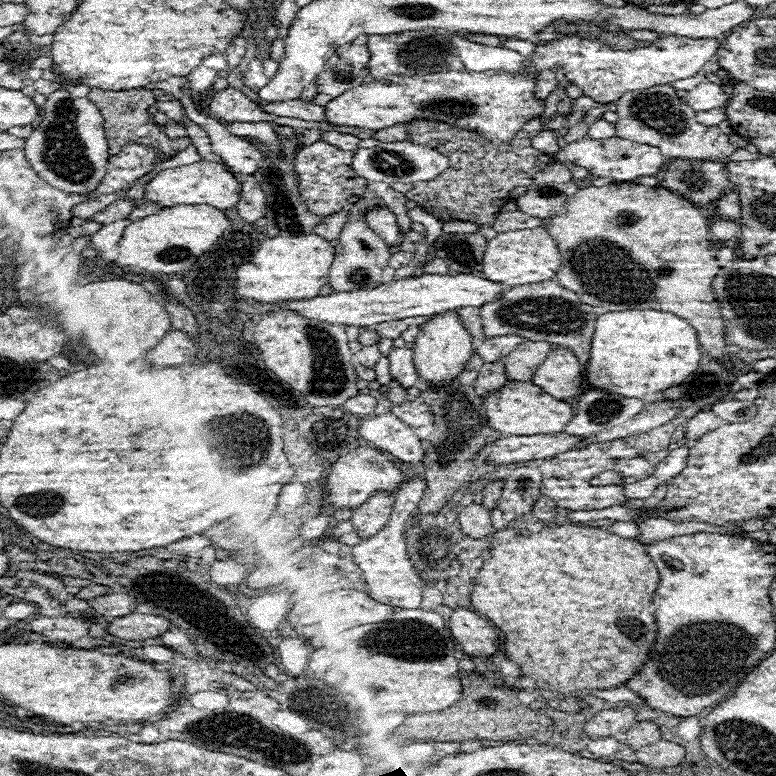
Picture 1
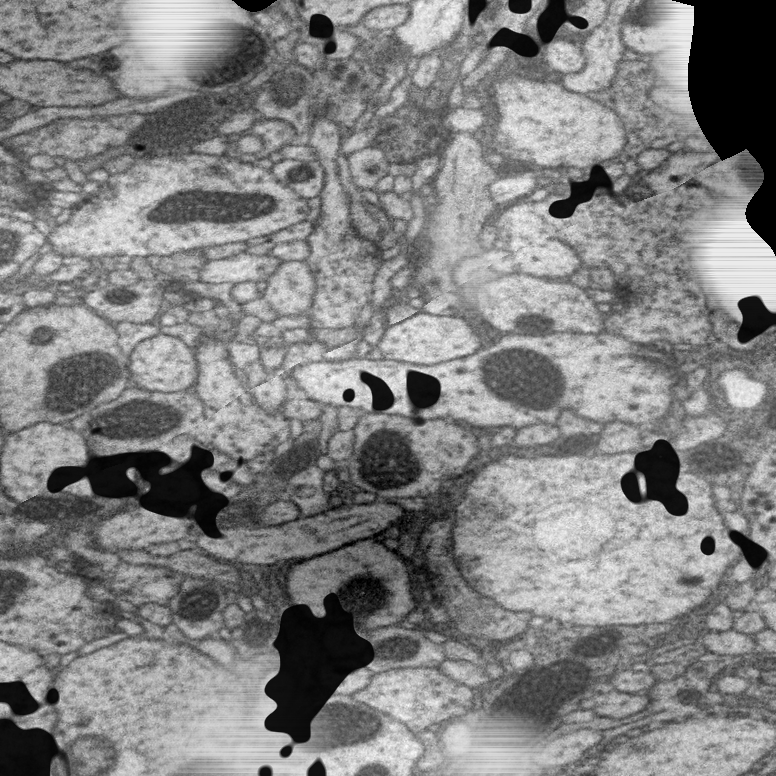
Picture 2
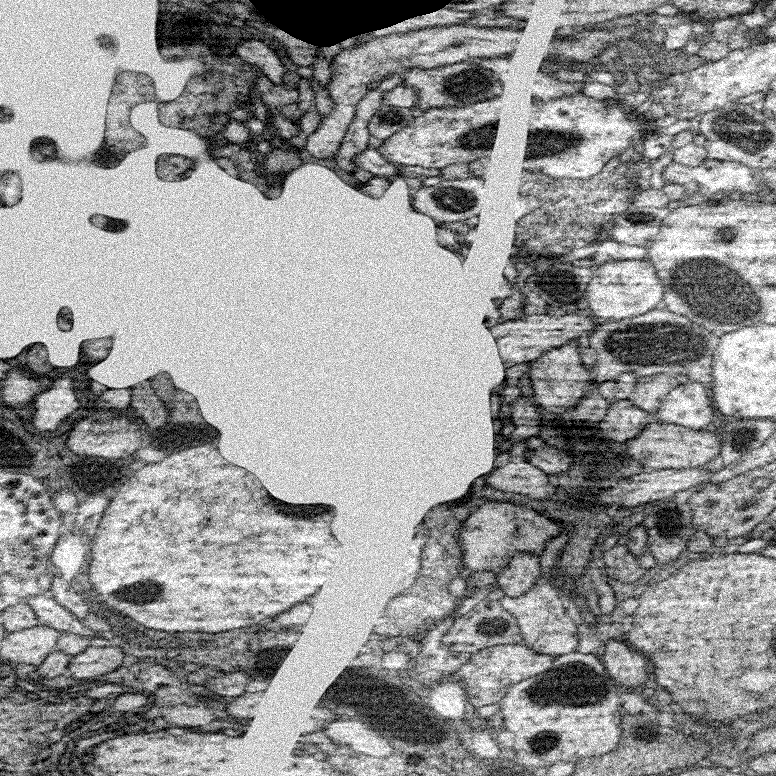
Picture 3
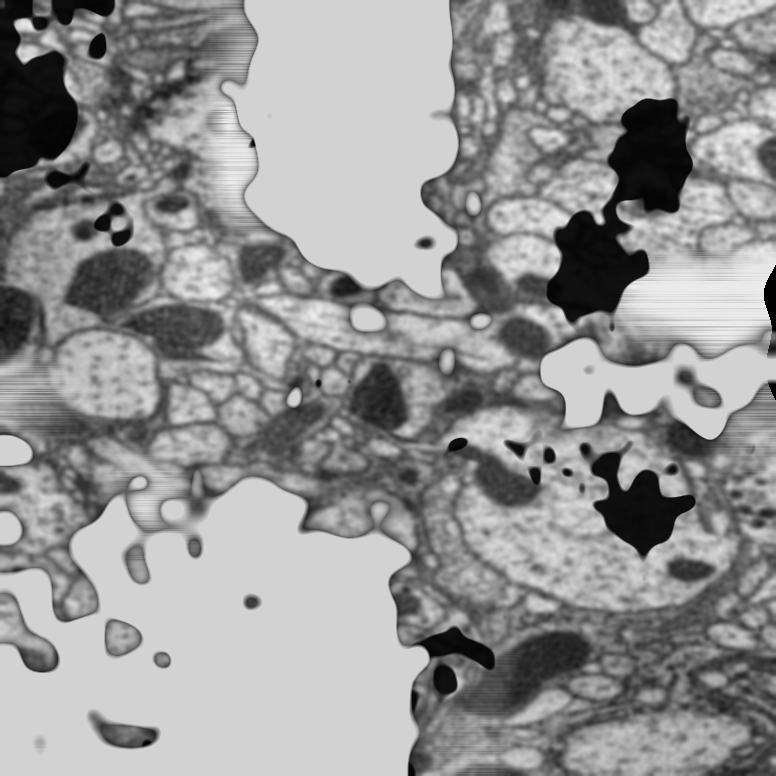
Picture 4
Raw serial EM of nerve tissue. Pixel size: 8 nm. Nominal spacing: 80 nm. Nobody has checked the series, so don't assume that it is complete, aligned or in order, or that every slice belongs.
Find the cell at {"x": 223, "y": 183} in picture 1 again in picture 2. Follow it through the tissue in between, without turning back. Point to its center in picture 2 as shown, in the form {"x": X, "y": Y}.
{"x": 534, "y": 253}

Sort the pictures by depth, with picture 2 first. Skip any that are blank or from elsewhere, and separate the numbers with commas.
2, 4, 3, 1

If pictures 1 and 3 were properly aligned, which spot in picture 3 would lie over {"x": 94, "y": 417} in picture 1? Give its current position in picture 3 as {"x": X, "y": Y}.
{"x": 183, "y": 496}

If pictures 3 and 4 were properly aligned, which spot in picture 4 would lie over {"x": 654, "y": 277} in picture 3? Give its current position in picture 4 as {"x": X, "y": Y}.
{"x": 162, "y": 263}

